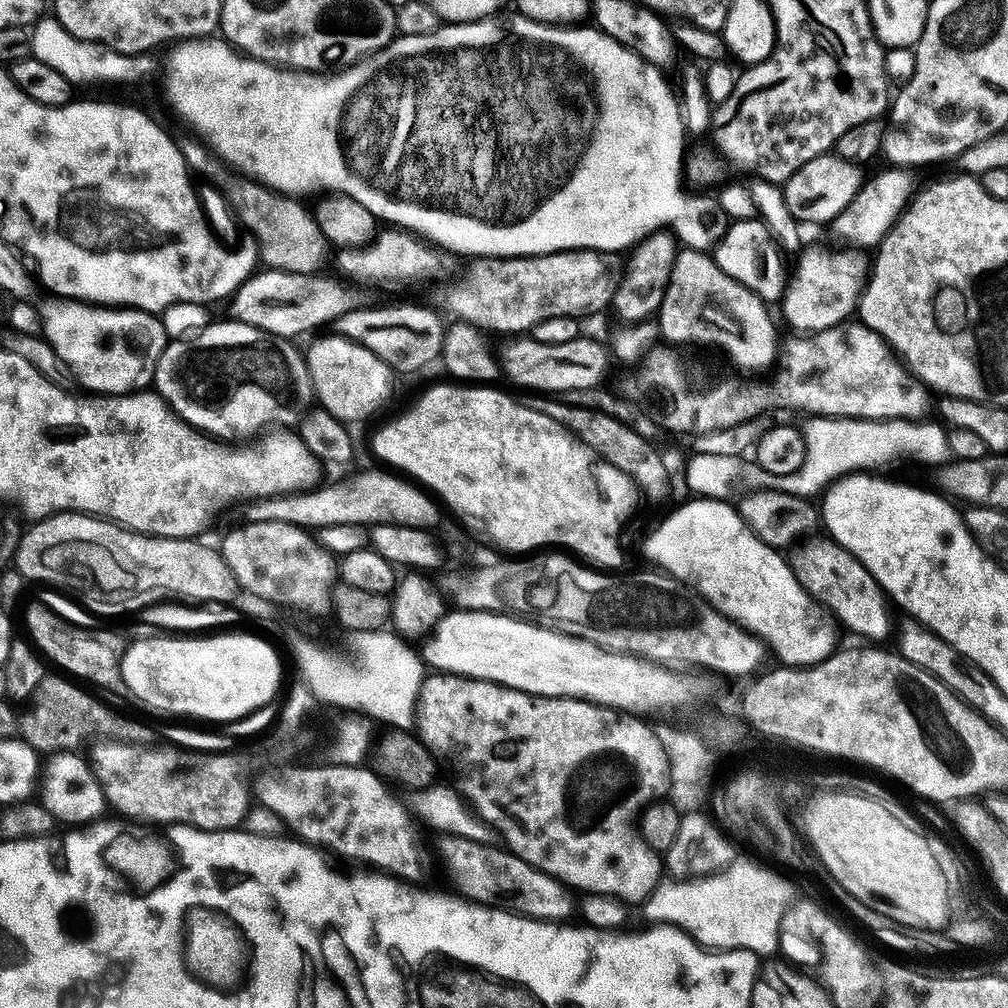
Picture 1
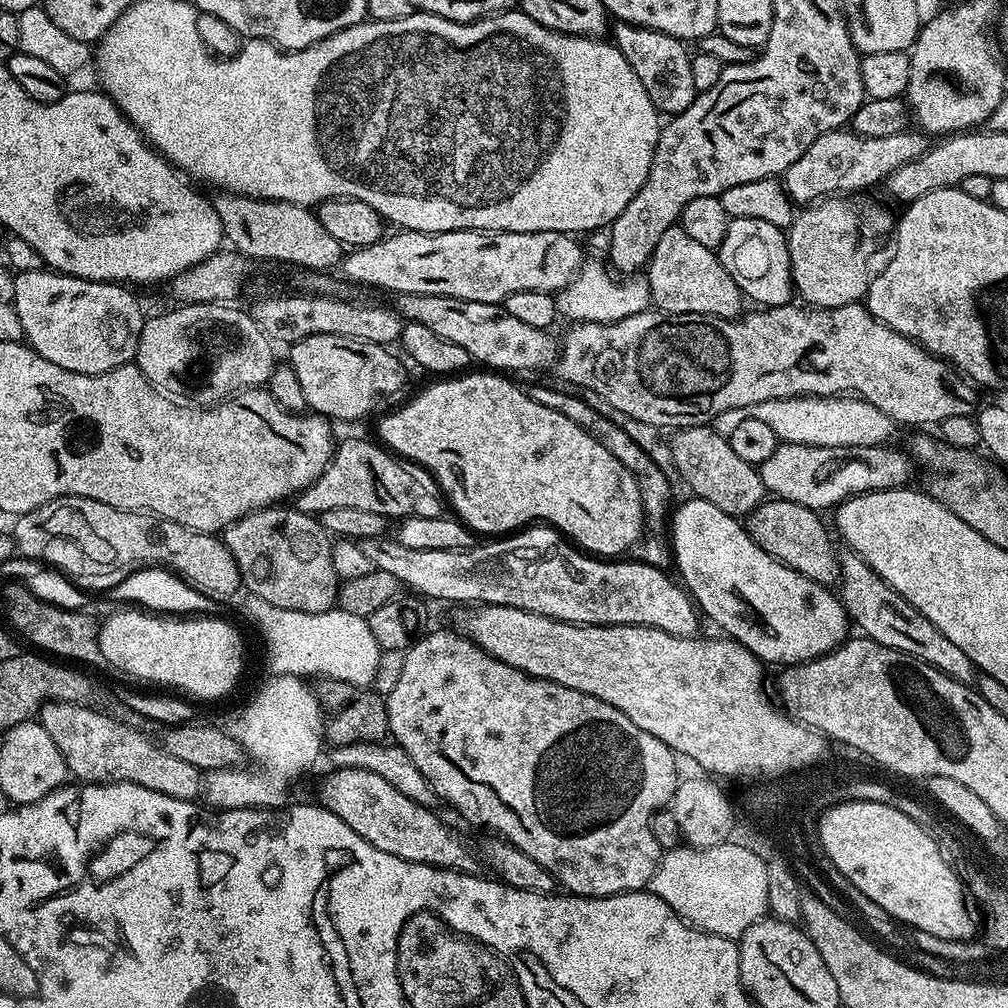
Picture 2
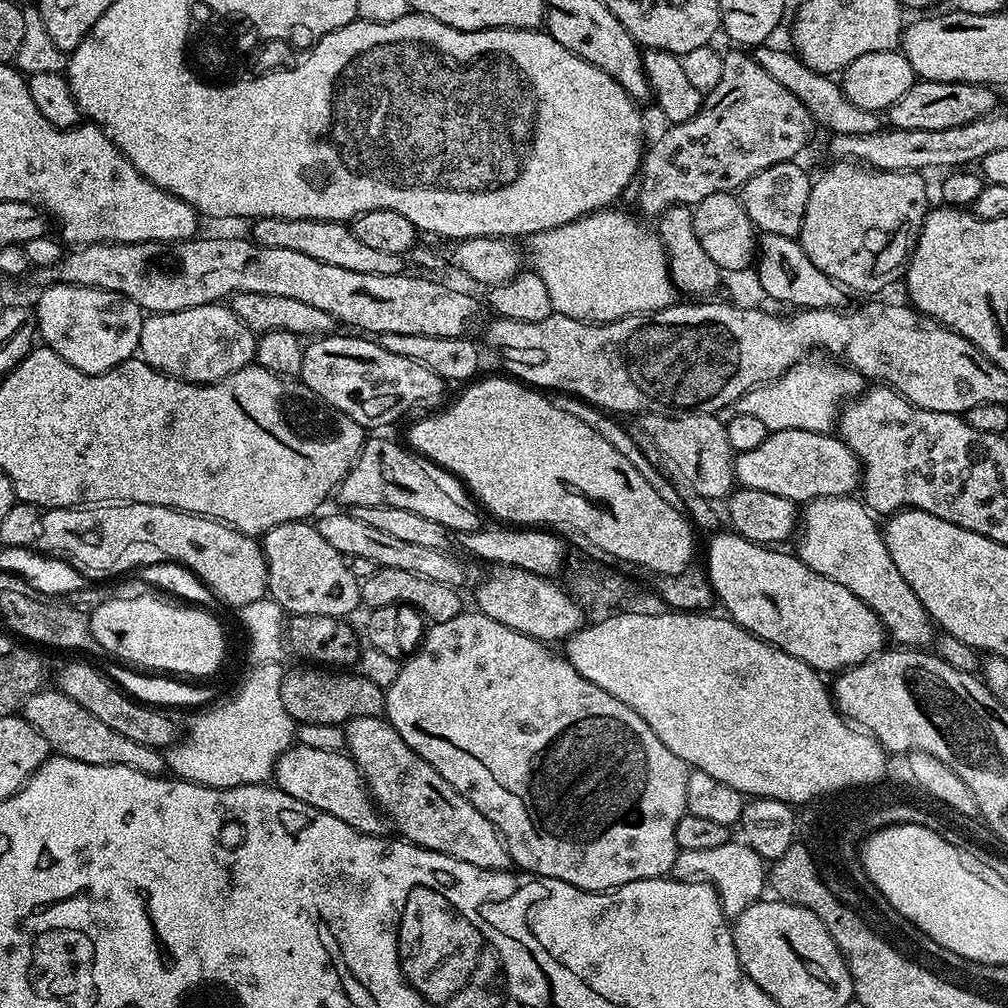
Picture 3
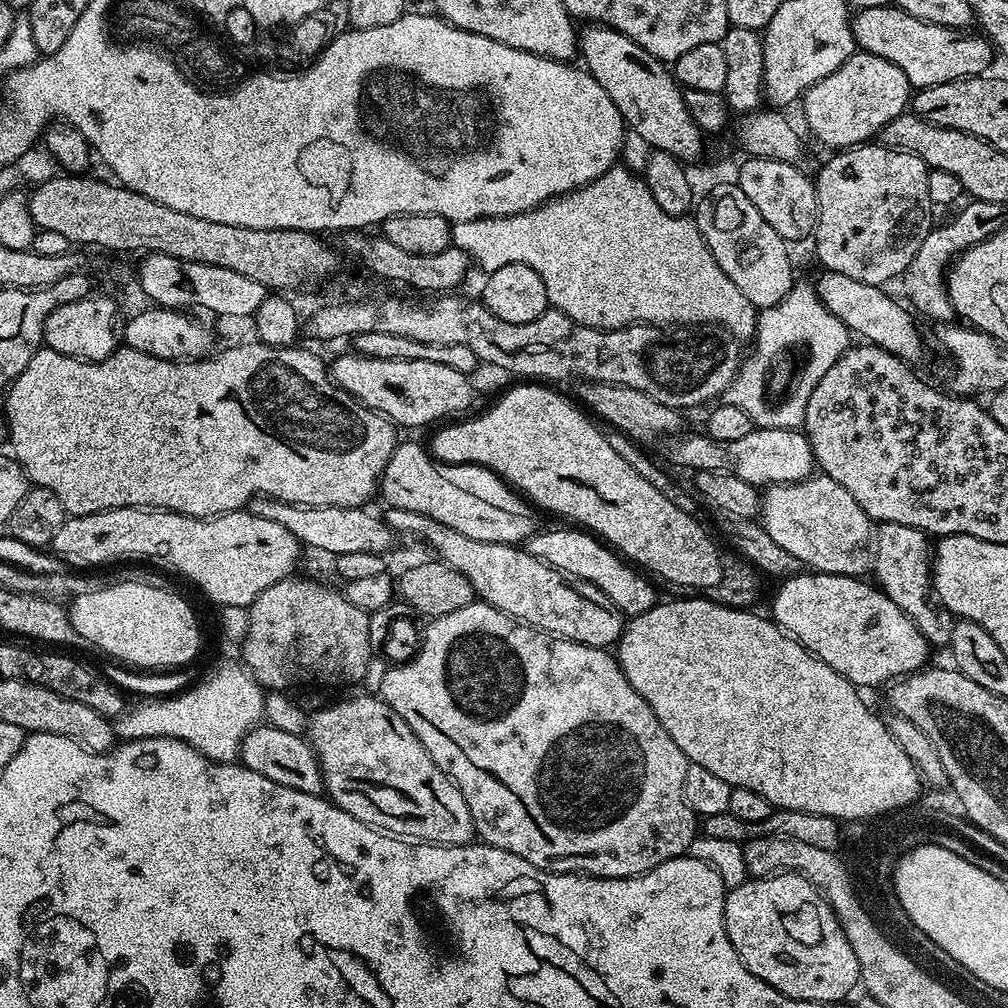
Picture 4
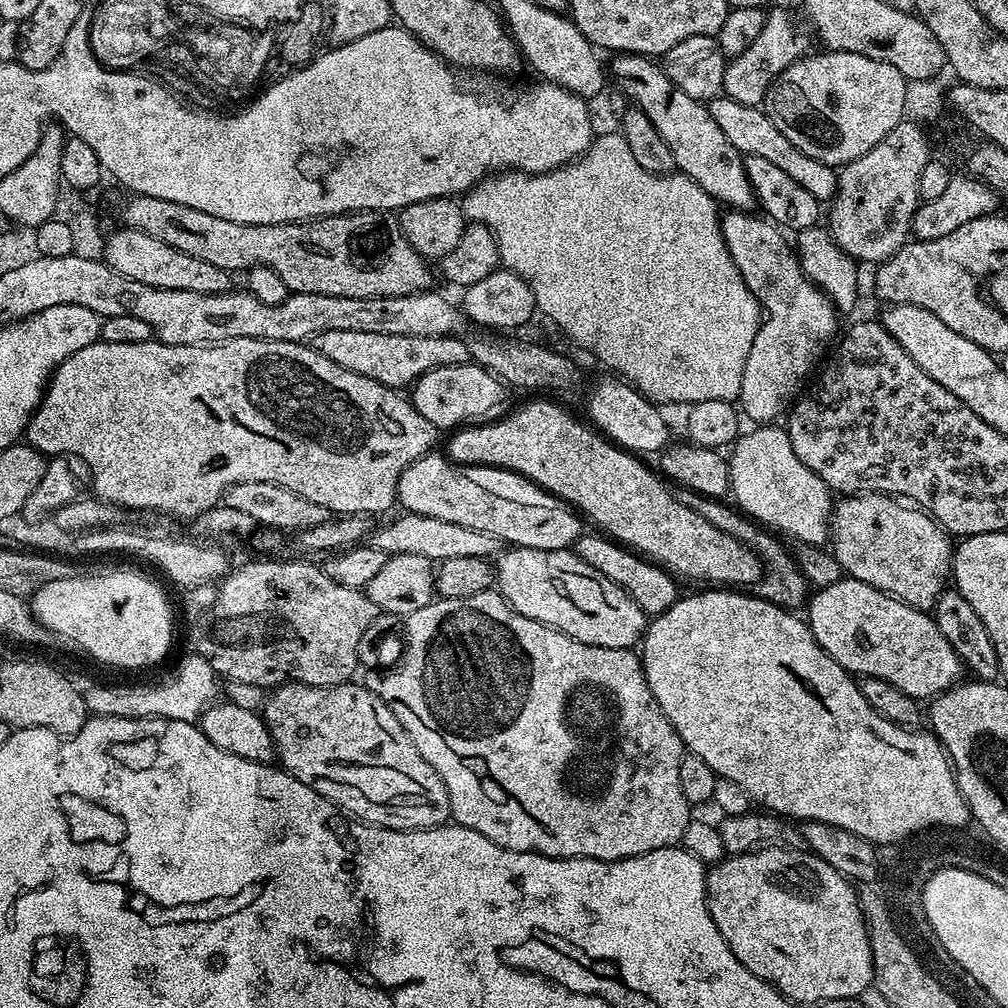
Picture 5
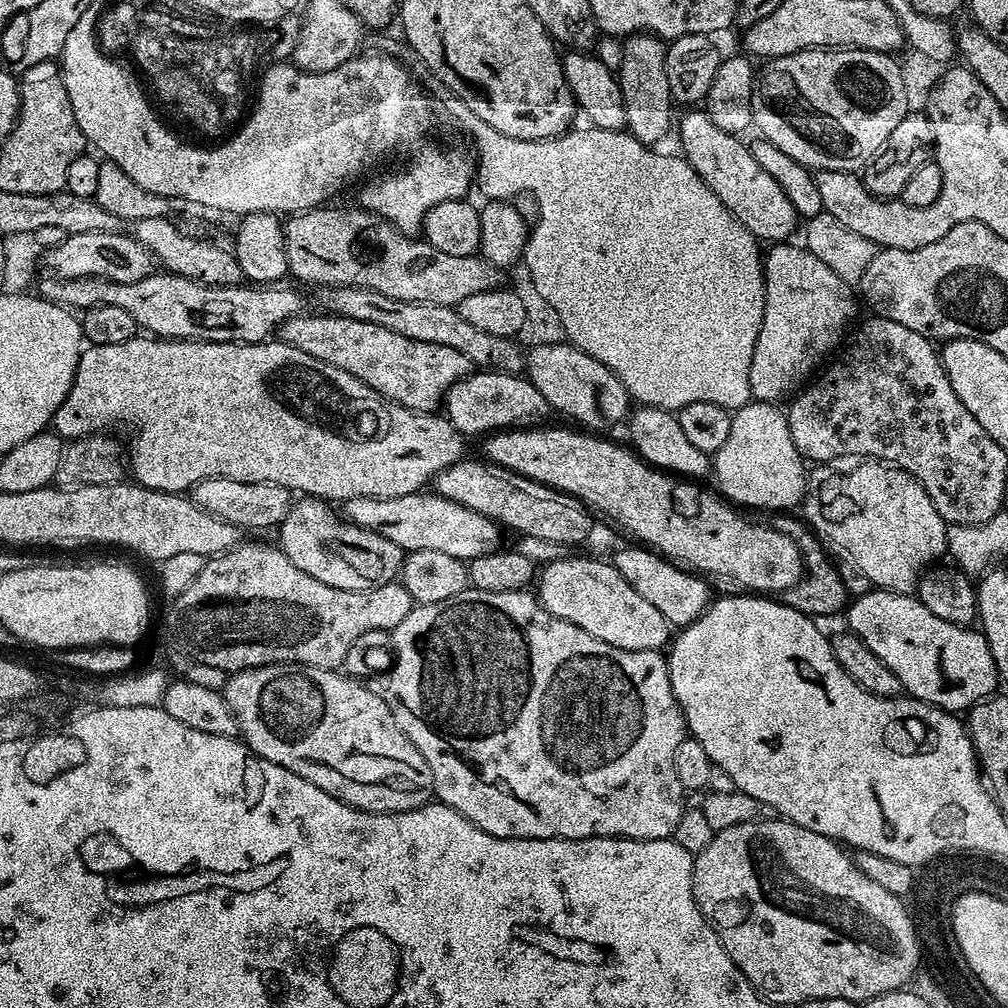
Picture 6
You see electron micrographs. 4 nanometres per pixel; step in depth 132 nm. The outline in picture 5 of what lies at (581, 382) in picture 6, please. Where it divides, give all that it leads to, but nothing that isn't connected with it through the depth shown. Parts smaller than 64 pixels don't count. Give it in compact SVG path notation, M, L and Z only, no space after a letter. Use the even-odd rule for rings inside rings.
M612 374L604 375L608 376L602 377L588 392L589 418L587 417L587 419L611 443L633 454L644 454L640 452L663 453L670 444L670 424L665 413L663 416L660 413L663 411L653 401L647 400L643 394L637 392L631 384L623 379Z

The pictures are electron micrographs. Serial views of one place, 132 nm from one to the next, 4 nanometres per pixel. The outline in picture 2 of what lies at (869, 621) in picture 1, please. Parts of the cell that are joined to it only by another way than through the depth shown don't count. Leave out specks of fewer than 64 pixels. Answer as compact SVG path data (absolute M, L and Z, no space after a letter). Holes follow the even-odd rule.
M768 498L764 501L763 504L760 504L757 506L755 511L749 513L746 517L746 527L748 530L748 533L751 534L753 542L755 542L756 545L758 545L762 550L766 550L768 553L772 555L772 557L775 560L780 560L784 564L790 565L790 567L793 568L794 571L800 572L803 576L806 578L810 578L814 582L818 582L819 584L823 584L825 586L832 586L841 579L842 576L842 556L841 553L836 553L836 548L834 545L832 545L832 536L833 533L830 531L828 533L828 528L826 525L823 524L822 521L820 521L821 513L817 511L817 509L814 508L807 508L806 506L802 506L798 502L790 502L789 500L782 500L779 498Z

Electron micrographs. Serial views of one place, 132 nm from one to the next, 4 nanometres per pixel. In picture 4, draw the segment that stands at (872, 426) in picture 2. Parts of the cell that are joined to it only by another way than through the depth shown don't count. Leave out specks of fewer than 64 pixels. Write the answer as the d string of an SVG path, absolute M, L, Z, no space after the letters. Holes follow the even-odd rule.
M797 279L792 289L782 298L782 302L778 302L772 308L762 308L757 311L755 344L756 349L753 350L752 357L749 360L747 357L741 363L739 370L736 371L736 380L730 382L730 386L724 391L723 403L738 406L738 410L743 410L757 428L803 429L806 404L812 391L850 347L848 327L830 310L826 310L826 306L818 298L815 283L808 281L807 284L806 281ZM795 344L801 344L808 351L808 357L804 360L804 369L801 370L797 380L795 377L790 391L783 397L785 400L771 408L764 401L766 377L770 372L768 367L775 362L776 356L782 355L787 348L792 348Z

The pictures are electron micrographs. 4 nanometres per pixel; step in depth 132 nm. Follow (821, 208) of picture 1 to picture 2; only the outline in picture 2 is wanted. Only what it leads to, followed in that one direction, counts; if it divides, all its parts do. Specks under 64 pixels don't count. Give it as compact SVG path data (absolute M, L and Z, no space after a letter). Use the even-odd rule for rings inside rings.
M837 130L822 134L790 166L785 170L782 183L791 197L792 203L797 206L807 206L817 203L825 198L835 197L837 194L856 194L861 190L872 190L876 183L887 181L889 176L894 174L900 166L906 166L908 162L914 162L928 153L930 140L925 133L919 130L905 130L898 134L886 134L886 138L870 138L869 136L860 136L857 132L851 130Z

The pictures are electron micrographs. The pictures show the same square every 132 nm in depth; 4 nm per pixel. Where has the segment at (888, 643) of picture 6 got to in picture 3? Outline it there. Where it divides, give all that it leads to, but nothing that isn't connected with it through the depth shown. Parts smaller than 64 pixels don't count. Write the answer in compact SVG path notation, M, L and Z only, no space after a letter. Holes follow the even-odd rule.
M725 530L724 533L721 534L721 536L716 536L713 538L712 541L708 544L708 568L706 567L706 575L708 577L708 581L712 584L712 591L714 593L715 599L717 601L720 600L722 603L724 603L723 611L727 613L727 615L733 620L736 624L741 624L747 632L752 632L755 634L755 636L759 640L764 640L768 644L772 644L776 648L781 648L783 652L786 654L790 654L794 658L798 658L802 662L806 662L808 665L810 665L811 668L816 669L817 672L821 674L829 674L828 672L832 672L831 674L839 673L841 670L845 668L853 668L855 664L861 664L862 662L866 662L871 656L879 656L881 652L885 651L886 644L884 644L884 640L886 641L886 629L884 627L883 622L878 618L878 614L874 614L874 610L870 610L870 606L866 606L862 602L862 598L854 598L854 594L850 594L850 590L846 590L846 586L838 586L838 582L830 582L830 578L826 578L822 574L818 574L814 570L810 570L810 566L806 566L804 563L800 561L799 555L793 554L792 556L788 552L780 552L784 550L777 550L775 547L772 546L765 546L763 544L755 544L753 540L748 540L745 538L745 536L737 536L735 532L731 530Z

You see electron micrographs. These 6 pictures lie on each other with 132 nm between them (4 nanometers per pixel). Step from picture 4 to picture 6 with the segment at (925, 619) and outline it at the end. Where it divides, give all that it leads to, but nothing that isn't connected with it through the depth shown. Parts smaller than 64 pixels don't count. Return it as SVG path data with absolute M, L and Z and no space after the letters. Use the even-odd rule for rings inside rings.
M860 462L849 472L832 472L828 476L827 467L816 466L811 469L806 480L806 491L802 501L803 519L825 541L833 540L839 551L856 564L857 570L869 581L885 592L911 593L920 583L922 573L948 551L948 525L934 510L930 494L910 473L904 472L887 462Z

